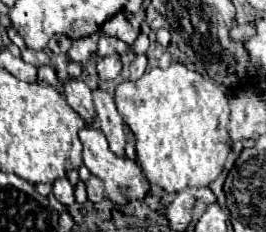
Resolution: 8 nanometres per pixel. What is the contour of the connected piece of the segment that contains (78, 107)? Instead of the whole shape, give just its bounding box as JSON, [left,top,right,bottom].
[63,78,95,122]

